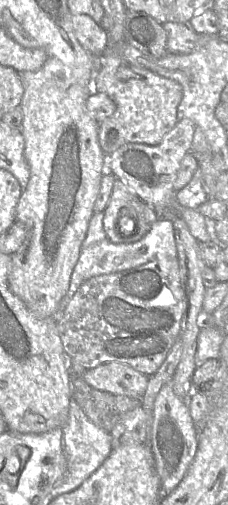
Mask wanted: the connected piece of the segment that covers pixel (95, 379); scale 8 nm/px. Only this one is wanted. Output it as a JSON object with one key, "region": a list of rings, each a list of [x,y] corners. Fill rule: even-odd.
{"region":[[[117,362],[101,364],[83,374],[85,382],[95,389],[135,399],[141,399],[144,395],[148,378],[132,367]]]}

